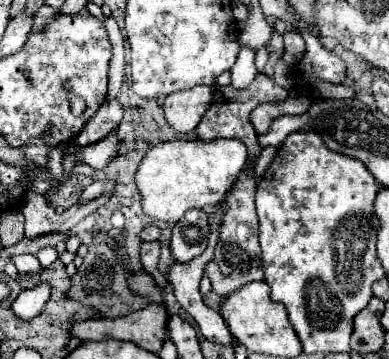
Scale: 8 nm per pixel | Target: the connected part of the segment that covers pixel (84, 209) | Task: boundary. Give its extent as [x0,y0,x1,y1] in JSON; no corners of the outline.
[22,190,100,238]

